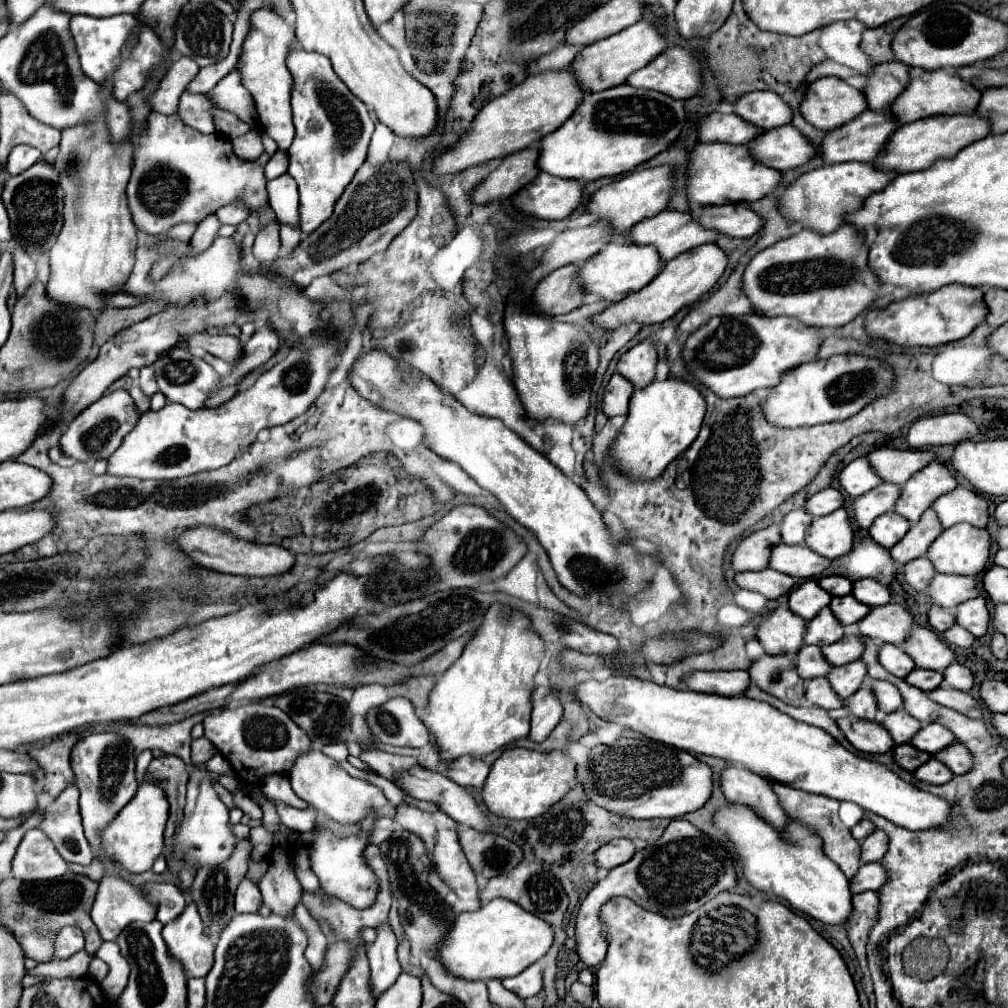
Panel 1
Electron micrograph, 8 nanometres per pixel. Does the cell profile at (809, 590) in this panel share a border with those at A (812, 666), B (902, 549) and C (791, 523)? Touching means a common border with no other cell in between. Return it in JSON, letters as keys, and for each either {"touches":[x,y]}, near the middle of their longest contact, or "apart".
{"A":"apart","B":"apart","C":"apart"}

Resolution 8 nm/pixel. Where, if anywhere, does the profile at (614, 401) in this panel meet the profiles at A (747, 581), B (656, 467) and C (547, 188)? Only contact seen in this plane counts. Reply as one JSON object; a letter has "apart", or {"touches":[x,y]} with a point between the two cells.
{"A":"apart","B":{"touches":[629,401]},"C":"apart"}

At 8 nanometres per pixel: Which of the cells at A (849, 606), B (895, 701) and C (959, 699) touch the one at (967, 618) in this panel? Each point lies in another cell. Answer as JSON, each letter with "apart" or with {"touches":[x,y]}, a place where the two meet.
{"A":"apart","B":"apart","C":"apart"}

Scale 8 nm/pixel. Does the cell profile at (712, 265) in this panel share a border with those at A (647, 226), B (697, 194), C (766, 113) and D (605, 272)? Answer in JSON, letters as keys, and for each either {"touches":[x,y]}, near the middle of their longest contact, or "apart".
{"A":{"touches":[689,249]},"B":"apart","C":"apart","D":{"touches":[642,288]}}

